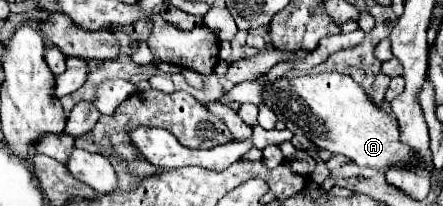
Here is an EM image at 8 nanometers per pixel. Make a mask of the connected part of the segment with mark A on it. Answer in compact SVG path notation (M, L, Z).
M318 74L302 78L278 78L264 90L264 104L272 108L278 120L286 122L292 134L302 134L318 148L346 156L362 168L414 168L418 154L400 142L400 126L346 74Z

